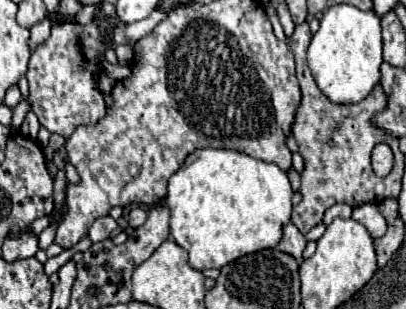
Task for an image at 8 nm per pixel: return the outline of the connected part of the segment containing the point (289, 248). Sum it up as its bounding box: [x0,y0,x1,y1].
[278,223,306,263]

